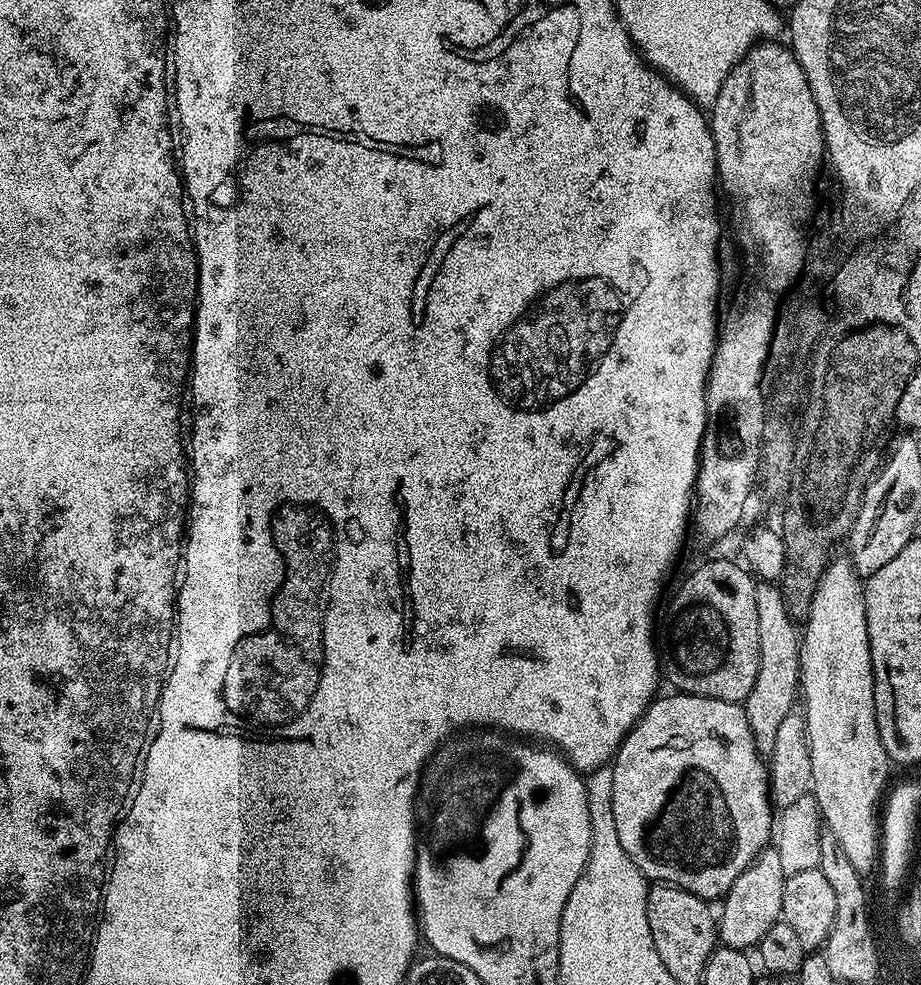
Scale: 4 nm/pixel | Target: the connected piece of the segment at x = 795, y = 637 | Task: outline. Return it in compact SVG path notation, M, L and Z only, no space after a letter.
M757 583L754 602L758 605L758 678L754 686L750 686L750 694L742 701L742 707L750 722L757 751L769 754L774 750L778 726L798 702L802 636L797 621L786 610L783 592L775 583Z

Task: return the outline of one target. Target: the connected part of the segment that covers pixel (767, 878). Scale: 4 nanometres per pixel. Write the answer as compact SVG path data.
M771 846L760 852L752 865L742 870L742 874L738 874L734 886L730 886L722 898L724 909L718 912L718 940L723 947L752 950L759 945L762 934L781 919L784 878L778 850Z

